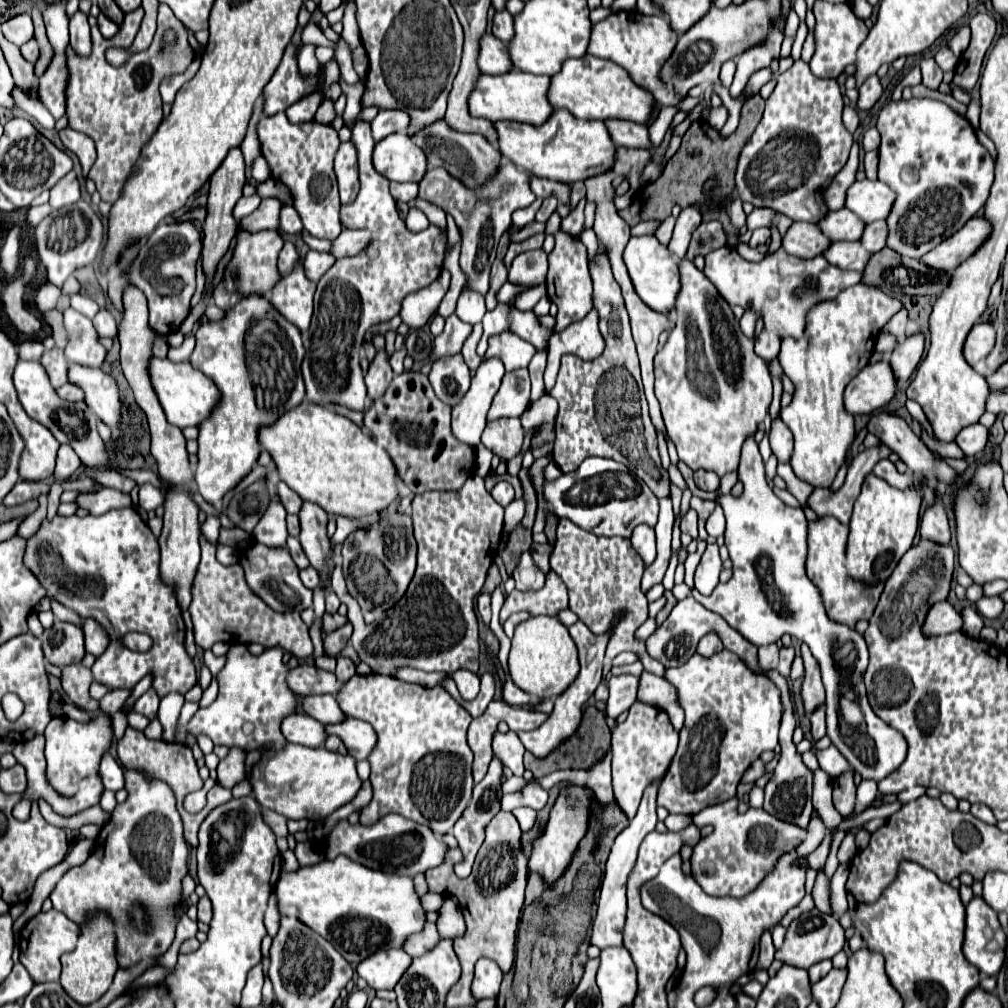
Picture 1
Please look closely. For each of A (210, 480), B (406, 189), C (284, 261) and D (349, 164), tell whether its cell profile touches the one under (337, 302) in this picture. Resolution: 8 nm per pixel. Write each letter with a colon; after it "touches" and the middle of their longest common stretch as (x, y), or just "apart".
A: touches (301, 363)
B: touches (390, 192)
C: apart
D: touches (357, 174)

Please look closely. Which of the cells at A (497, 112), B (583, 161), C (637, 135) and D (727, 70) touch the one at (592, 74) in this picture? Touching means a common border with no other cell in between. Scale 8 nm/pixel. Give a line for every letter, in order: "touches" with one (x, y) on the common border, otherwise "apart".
A: touches (546, 95)
B: touches (578, 117)
C: touches (626, 119)
D: apart

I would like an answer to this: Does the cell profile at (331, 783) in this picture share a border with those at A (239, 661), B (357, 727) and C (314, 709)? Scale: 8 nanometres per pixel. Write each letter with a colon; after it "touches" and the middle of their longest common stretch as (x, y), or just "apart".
A: touches (275, 749)
B: touches (351, 756)
C: apart

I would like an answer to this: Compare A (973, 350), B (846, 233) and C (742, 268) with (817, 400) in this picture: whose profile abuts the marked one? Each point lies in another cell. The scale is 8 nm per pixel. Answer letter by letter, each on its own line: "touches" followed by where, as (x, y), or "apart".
A: apart
B: apart
C: touches (813, 306)

